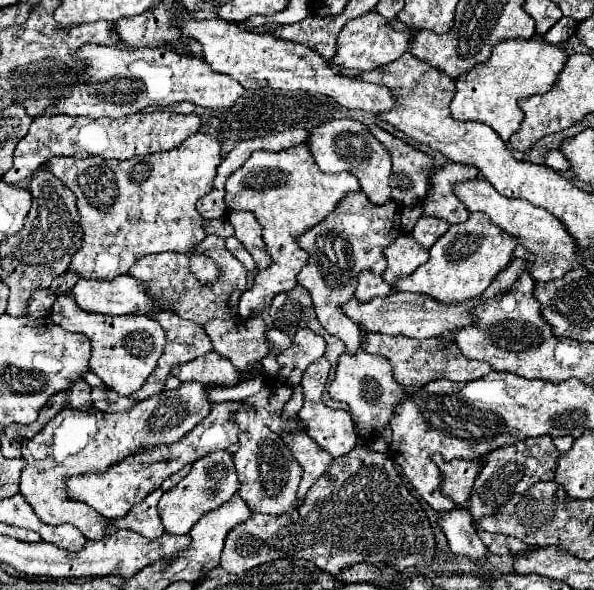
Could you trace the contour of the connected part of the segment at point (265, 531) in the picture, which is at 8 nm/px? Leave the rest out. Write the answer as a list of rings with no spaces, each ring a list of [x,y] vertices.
[[[355,447],[343,457],[335,457],[329,469],[311,485],[303,505],[283,517],[253,513],[247,521],[235,525],[225,537],[221,567],[227,573],[243,573],[275,559],[305,559],[317,569],[335,573],[355,561],[395,561],[399,569],[429,569],[435,555],[435,537],[421,503],[409,493],[395,461],[383,453],[371,453],[367,447]]]

